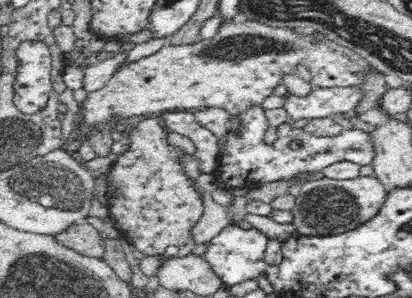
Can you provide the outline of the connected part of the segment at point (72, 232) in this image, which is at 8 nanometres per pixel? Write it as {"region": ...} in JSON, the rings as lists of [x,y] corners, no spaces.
{"region":[[[84,221],[56,235],[55,240],[86,257],[104,260],[104,241],[100,235],[96,228]]]}

